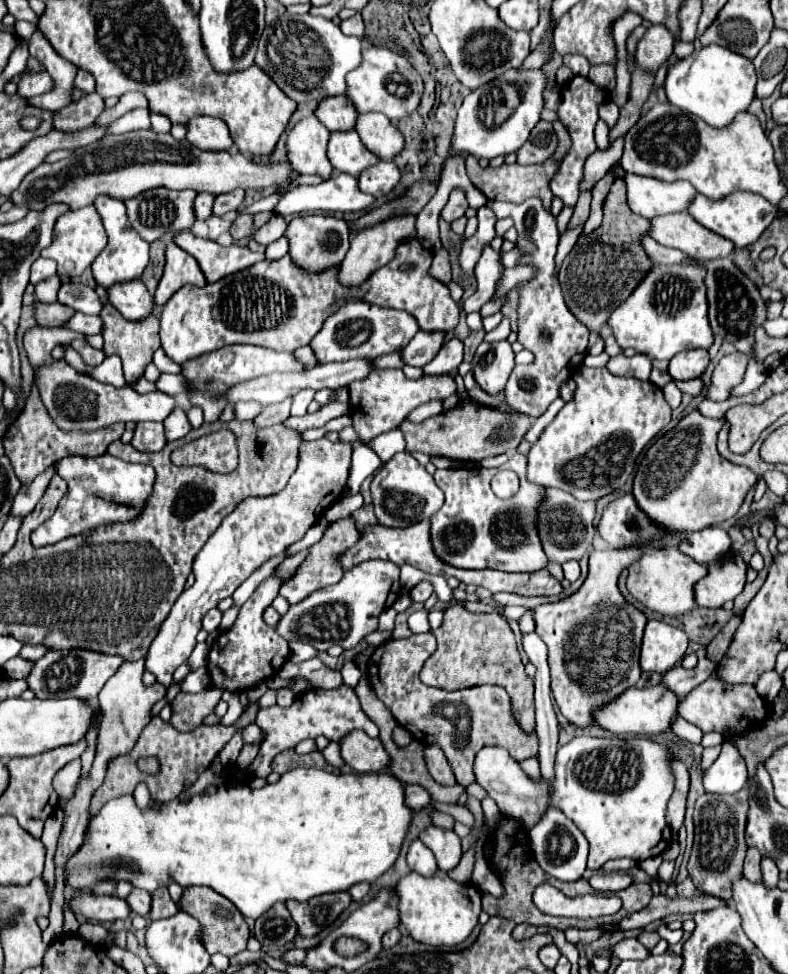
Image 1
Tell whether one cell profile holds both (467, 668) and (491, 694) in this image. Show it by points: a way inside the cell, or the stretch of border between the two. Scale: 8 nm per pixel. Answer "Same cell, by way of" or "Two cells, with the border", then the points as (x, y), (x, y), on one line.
Two cells, with the border (433, 687), (439, 687), (446, 691), (459, 691), (468, 687), (475, 687), (477, 684), (501, 685), (511, 697), (511, 714), (516, 718), (518, 724)

